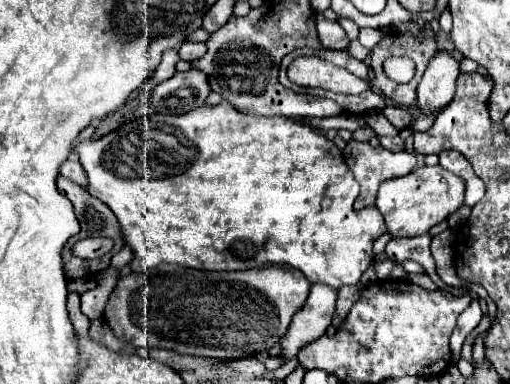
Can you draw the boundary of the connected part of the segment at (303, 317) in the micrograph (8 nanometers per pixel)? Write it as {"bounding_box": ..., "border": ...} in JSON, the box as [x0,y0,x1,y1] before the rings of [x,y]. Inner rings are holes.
{"bounding_box":[281,283,337,359],"border":[[[323,283],[311,285],[311,293],[303,309],[295,313],[289,325],[287,337],[283,337],[281,347],[283,347],[285,359],[297,355],[301,347],[325,335],[327,327],[331,325],[331,317],[335,313],[335,301],[337,301],[337,289]]]}

